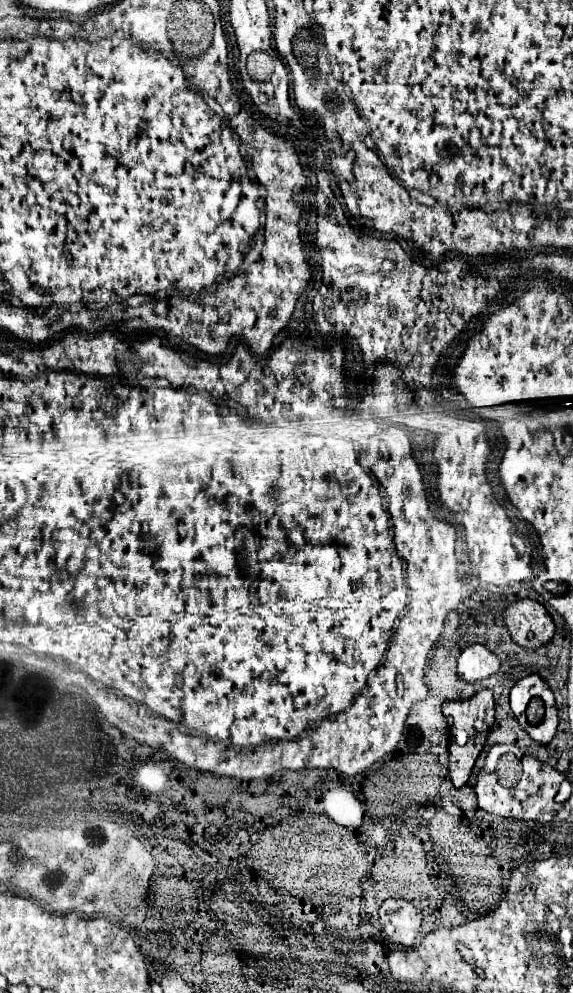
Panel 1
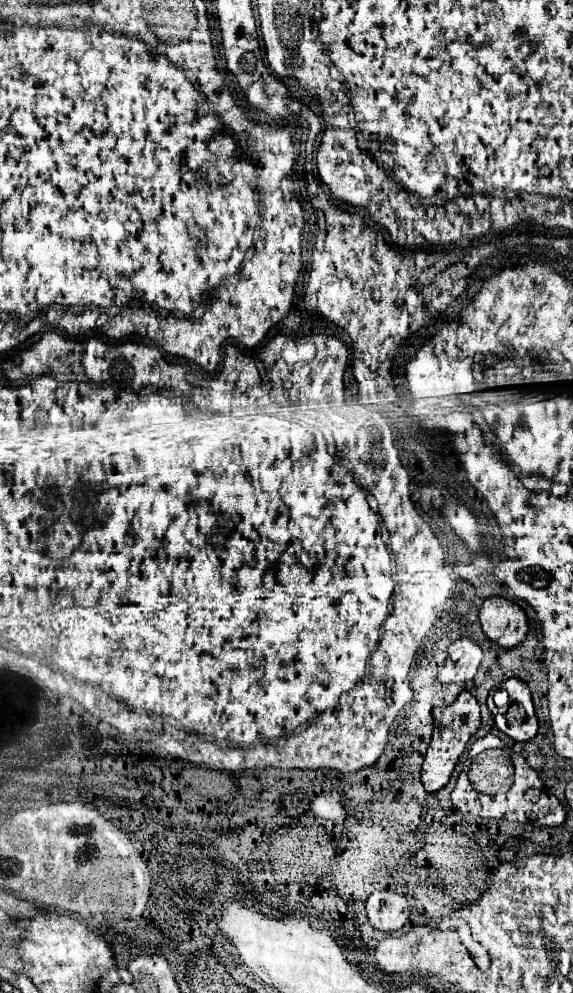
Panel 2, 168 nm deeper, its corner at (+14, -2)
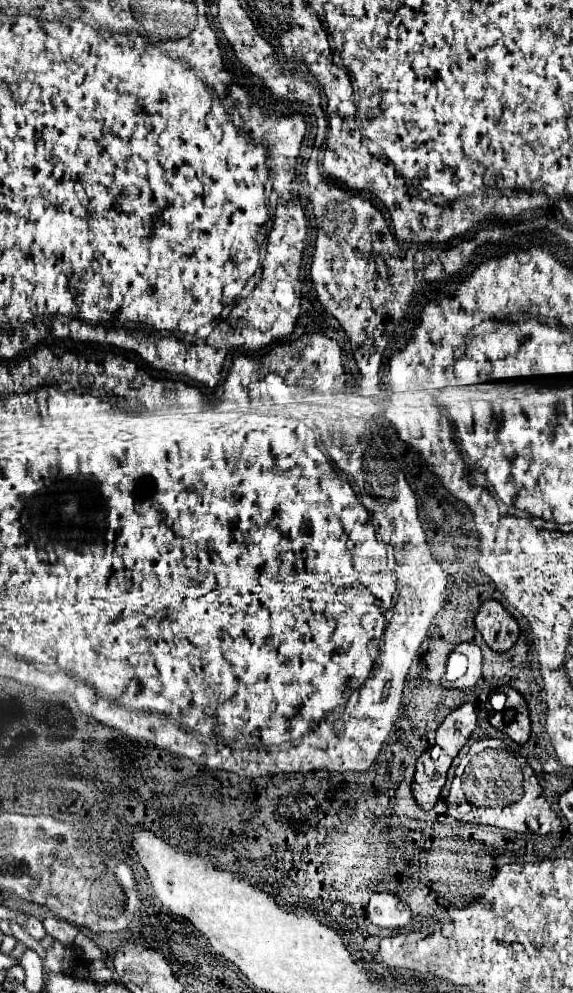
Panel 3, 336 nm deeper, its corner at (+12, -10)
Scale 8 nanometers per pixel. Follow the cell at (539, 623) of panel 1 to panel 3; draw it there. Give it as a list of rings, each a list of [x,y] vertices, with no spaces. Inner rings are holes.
[[[484,601],[476,613],[474,625],[492,651],[508,651],[520,633],[516,619],[498,601]]]

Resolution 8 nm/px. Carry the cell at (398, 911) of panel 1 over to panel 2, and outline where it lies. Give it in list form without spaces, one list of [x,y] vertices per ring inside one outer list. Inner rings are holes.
[[[374,891],[366,899],[366,913],[374,929],[384,933],[394,933],[406,925],[410,917],[410,907],[408,901],[398,893]]]

